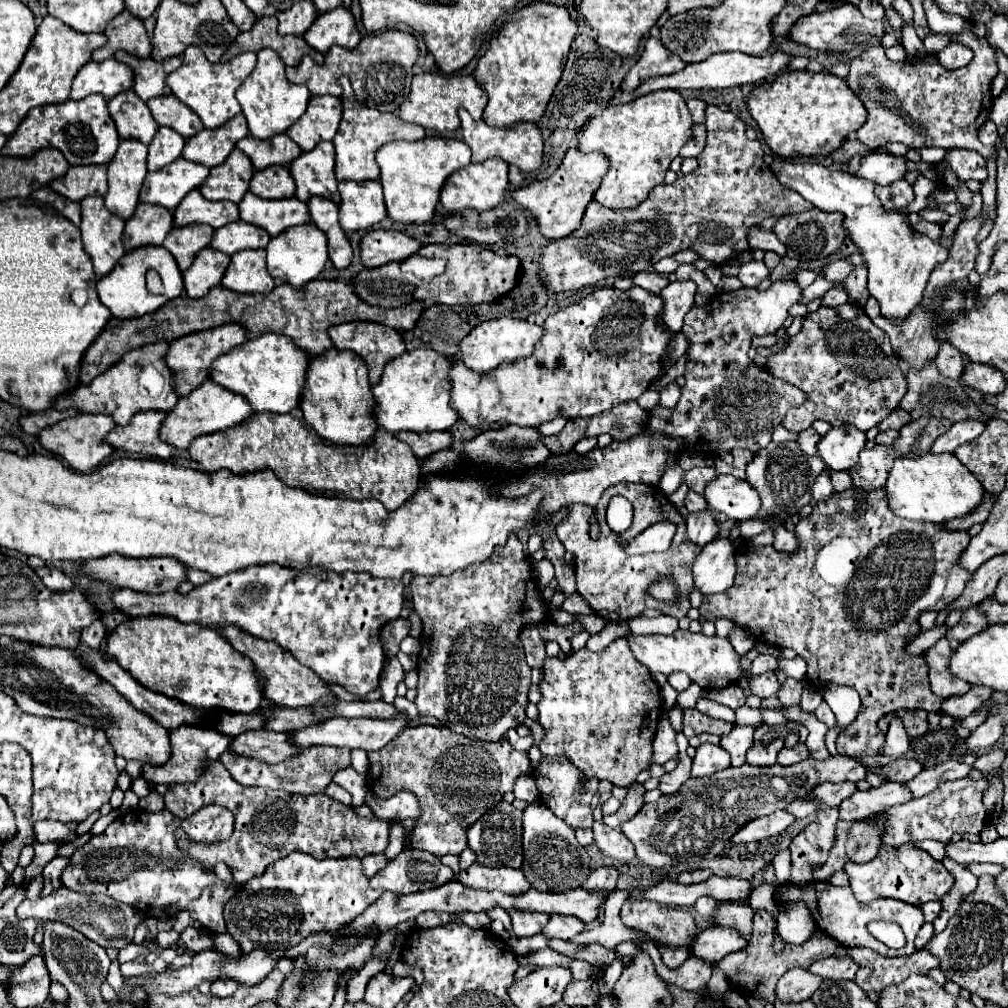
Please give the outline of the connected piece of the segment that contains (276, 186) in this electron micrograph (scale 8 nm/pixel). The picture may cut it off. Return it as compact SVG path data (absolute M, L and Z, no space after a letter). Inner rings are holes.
M270 166L252 176L250 192L266 200L292 198L296 192L296 184L286 166Z

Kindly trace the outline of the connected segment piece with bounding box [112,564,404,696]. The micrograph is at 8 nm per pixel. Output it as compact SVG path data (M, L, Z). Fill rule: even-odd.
M278 564L252 566L238 574L228 574L222 578L212 578L204 586L196 586L190 594L138 594L134 590L112 590L112 604L118 612L138 618L152 614L168 614L180 622L196 622L206 626L228 626L236 624L248 634L254 634L264 640L274 640L286 648L300 664L312 668L324 682L340 684L356 696L364 696L370 690L378 688L380 672L384 668L386 656L380 644L380 628L400 616L402 610L402 582L390 582L382 578L370 578L366 572L326 572L326 570L284 570Z

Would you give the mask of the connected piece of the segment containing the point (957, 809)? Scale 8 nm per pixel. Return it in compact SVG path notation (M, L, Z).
M954 780L954 782L942 782L934 792L922 798L914 798L906 804L894 806L878 816L874 816L878 822L886 822L890 826L890 832L886 832L884 844L890 846L902 846L902 844L918 844L926 838L948 842L954 834L980 834L986 820L984 810L984 792L988 788L986 780Z

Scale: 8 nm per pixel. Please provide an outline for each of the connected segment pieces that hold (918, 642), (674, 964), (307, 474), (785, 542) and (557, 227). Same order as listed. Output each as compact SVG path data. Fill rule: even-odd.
M946 624L936 626L936 628L932 628L932 630L924 630L924 632L910 644L910 654L924 654L930 646L934 646L940 638L946 636L946 630L948 630Z
M660 946L660 952L662 952L662 960L668 968L678 968L682 966L686 960L688 960L688 948L682 946L682 948L662 948Z
M300 410L286 416L262 412L254 414L240 426L198 436L192 440L188 452L206 472L216 472L220 468L228 468L234 474L272 470L284 484L302 488L308 494L348 500L376 498L386 506L386 510L396 510L418 490L422 466L410 446L400 442L394 434L378 430L374 440L376 442L370 446L358 448L330 444L308 426Z
M784 526L774 532L774 544L772 544L772 546L774 546L778 552L794 552L794 550L796 550L796 544L798 544L798 542L796 542L794 532L786 530Z
M572 146L572 148L568 148L560 168L550 178L532 182L526 188L518 188L512 192L512 196L518 204L522 204L536 216L538 228L546 238L550 238L550 240L566 238L574 230L578 230L578 226L584 218L586 206L594 198L594 192L598 190L602 178L606 176L608 166L610 166L610 162L602 152L584 154L578 150L578 146Z

